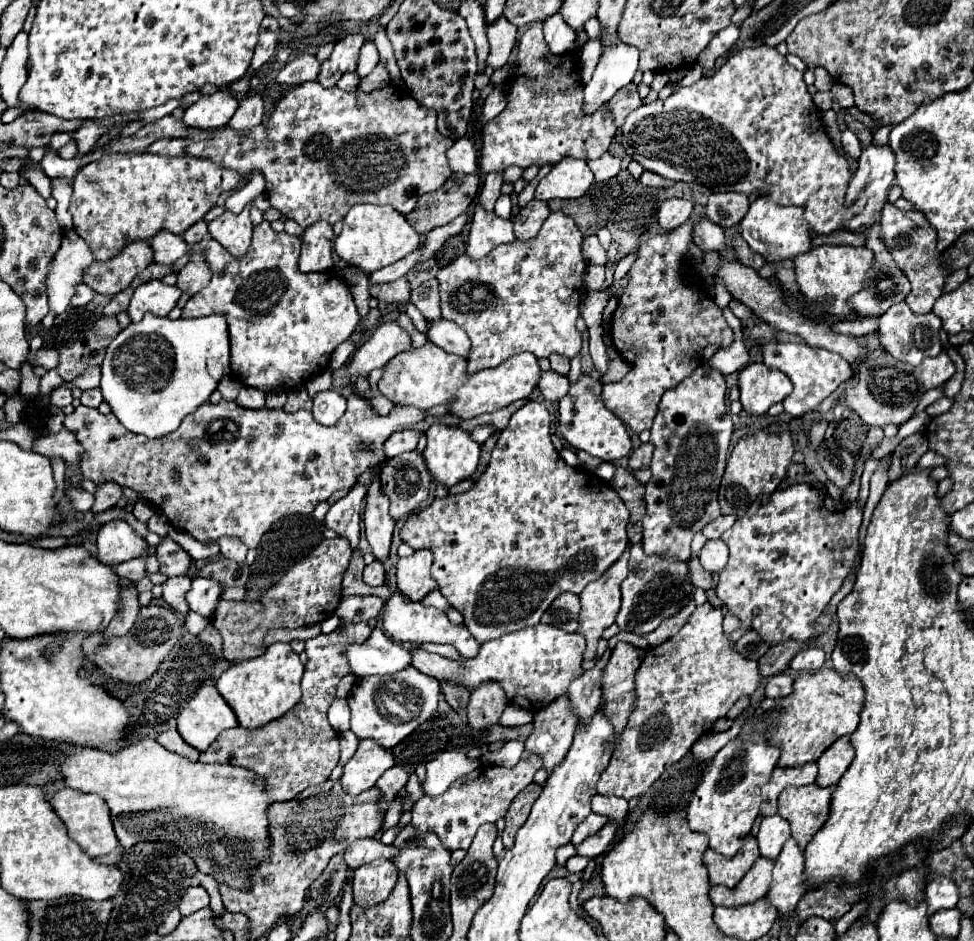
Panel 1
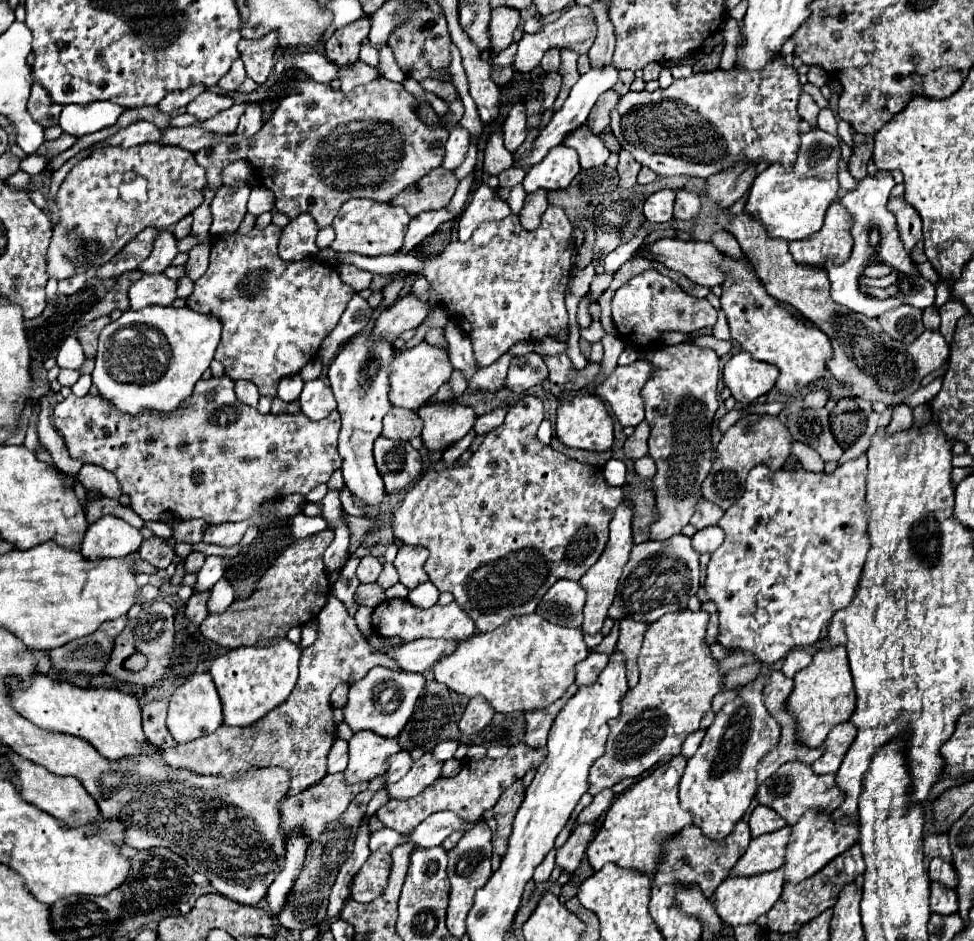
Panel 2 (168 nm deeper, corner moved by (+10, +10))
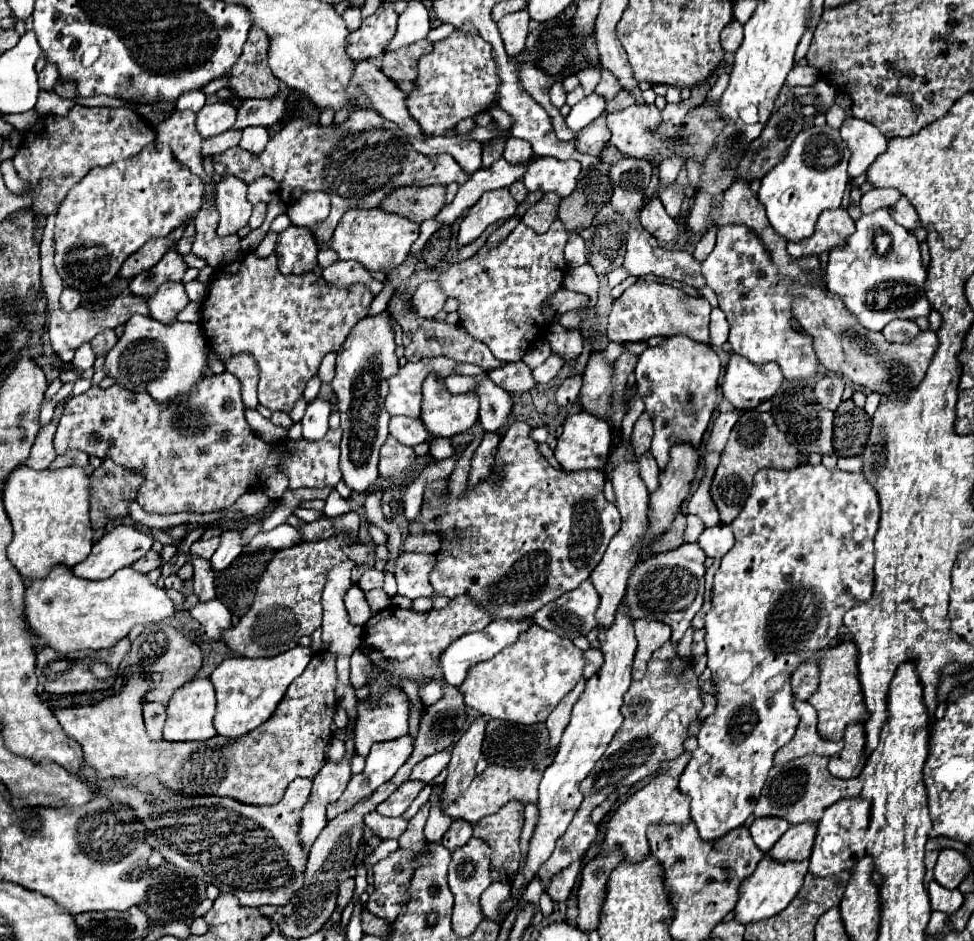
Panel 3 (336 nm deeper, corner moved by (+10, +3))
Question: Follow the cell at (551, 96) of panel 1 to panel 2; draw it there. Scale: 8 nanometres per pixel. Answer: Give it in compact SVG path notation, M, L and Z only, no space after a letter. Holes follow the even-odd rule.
M522 101L509 104L509 112L507 118L501 126L501 134L505 140L505 148L515 152L527 136L527 116L526 108Z

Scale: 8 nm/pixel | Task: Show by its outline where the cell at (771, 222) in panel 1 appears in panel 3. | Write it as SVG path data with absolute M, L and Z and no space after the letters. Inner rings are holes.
M811 125L803 129L785 159L775 165L763 179L759 189L759 201L767 209L767 217L773 229L787 241L801 241L815 229L815 221L823 209L841 207L841 199L847 187L847 163L851 151L841 139L839 129L829 125Z

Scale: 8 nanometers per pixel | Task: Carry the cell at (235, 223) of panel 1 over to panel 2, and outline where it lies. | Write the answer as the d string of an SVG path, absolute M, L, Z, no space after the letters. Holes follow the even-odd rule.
M241 184L237 190L231 190L223 186L215 198L211 200L211 236L227 236L235 234L245 212L247 212L247 198L249 198L249 186Z

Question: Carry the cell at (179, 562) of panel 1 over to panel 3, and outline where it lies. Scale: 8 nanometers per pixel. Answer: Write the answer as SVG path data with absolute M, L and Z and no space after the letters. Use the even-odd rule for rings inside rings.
M151 549L145 557L141 557L141 559L133 565L133 569L135 569L135 571L141 571L141 573L149 573L149 571L157 569L159 565L161 565L161 557L159 557L159 553L155 553L155 551Z

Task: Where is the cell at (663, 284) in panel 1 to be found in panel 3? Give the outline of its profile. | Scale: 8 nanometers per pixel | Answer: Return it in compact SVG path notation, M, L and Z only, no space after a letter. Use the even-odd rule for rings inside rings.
M637 281L619 299L613 301L607 325L607 337L611 341L623 343L623 341L649 341L651 337L687 335L693 341L709 343L709 313L711 305L703 297L685 295L681 289L675 289L665 283Z

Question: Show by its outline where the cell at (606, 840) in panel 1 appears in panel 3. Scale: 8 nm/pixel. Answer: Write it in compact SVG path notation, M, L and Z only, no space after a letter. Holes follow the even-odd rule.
M575 861L563 873L555 875L553 881L551 881L551 885L549 885L549 889L547 889L551 901L555 901L555 903L567 901L567 897L569 897L573 885L575 885L575 879L577 879L579 873L581 873L581 861Z

